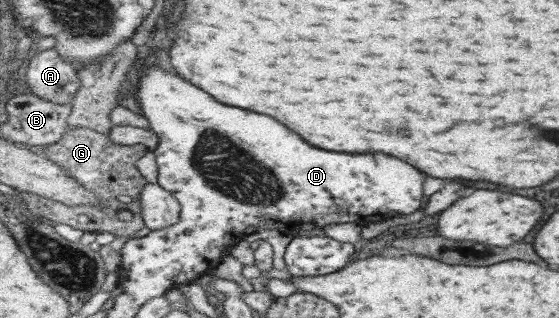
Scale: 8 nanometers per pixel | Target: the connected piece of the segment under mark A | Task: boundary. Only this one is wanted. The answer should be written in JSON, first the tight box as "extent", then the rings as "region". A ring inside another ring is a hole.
{"extent":[26,47,82,105],"region":[[[54,47],[30,54],[29,59],[30,64],[26,71],[26,85],[31,93],[50,101],[50,103],[58,103],[58,105],[73,104],[80,87],[82,87],[82,80],[78,76],[76,67],[72,63],[66,62]]]}

